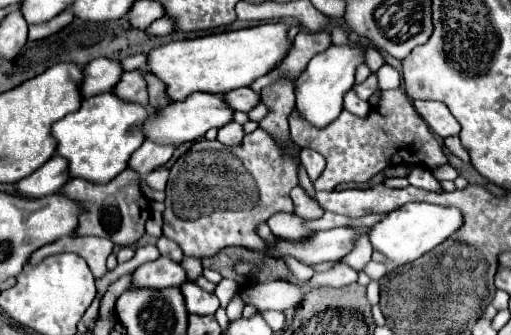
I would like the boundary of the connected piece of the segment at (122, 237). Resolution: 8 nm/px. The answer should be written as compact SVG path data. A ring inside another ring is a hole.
M125 168L119 176L109 180L107 184L91 184L89 180L75 180L71 178L65 188L61 190L65 196L81 202L85 206L83 216L79 218L77 236L103 236L115 244L131 246L145 234L145 222L151 216L151 206L141 192L141 176Z

